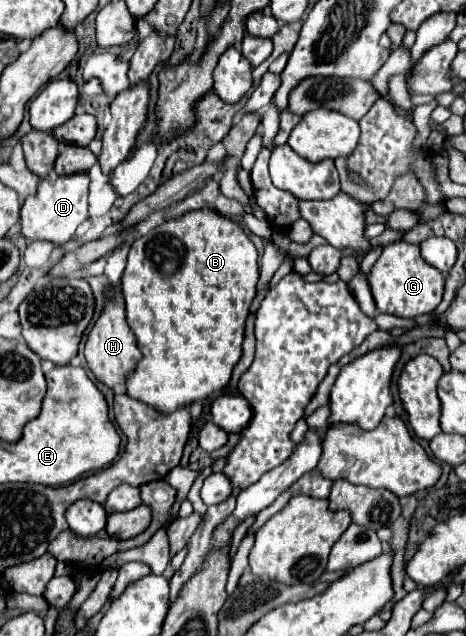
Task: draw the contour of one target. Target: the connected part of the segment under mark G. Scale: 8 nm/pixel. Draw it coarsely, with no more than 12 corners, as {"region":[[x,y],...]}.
{"region":[[420,246],[382,248],[368,284],[378,312],[434,312],[442,272]]}

